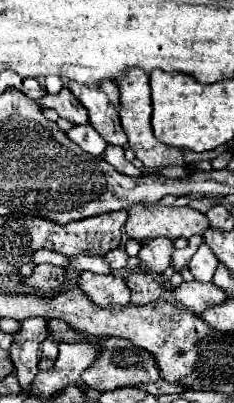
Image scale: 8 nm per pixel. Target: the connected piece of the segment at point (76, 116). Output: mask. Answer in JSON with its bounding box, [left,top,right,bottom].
[41,87,89,125]

